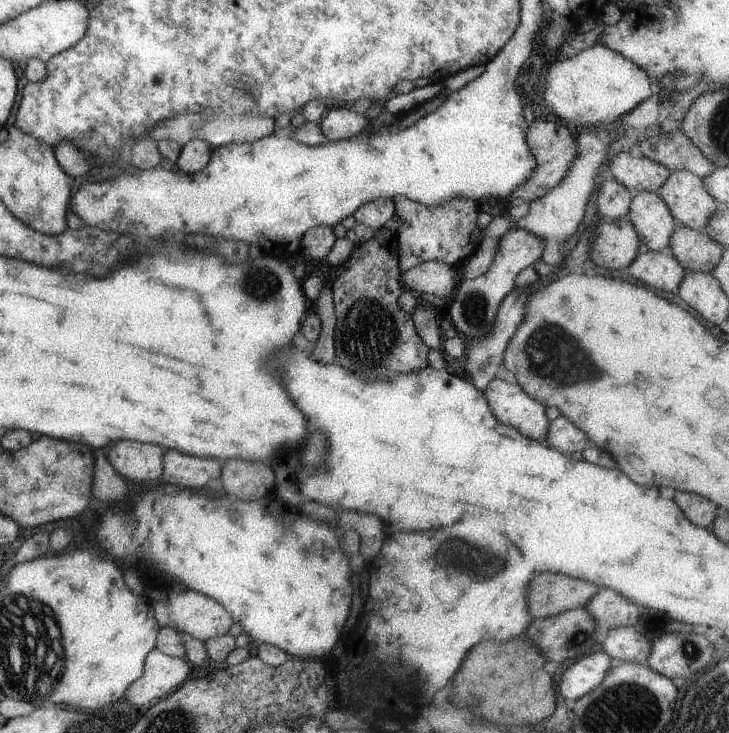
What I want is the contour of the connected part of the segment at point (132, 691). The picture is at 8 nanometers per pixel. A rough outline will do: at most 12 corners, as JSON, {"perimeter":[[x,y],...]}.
{"perimeter":[[153,647],[124,696],[139,710],[174,691],[191,666]]}

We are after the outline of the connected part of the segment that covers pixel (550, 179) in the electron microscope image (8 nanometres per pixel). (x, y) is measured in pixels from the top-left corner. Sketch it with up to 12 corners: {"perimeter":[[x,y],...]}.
{"perimeter":[[556,120],[529,123],[535,168],[510,197],[530,203],[563,178],[576,153]]}

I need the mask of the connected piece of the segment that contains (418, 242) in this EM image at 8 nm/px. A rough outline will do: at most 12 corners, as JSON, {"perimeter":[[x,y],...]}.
{"perimeter":[[471,199],[392,201],[401,273],[464,262],[483,238]]}

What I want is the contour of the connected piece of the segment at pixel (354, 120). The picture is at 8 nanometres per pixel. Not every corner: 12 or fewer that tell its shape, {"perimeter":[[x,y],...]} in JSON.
{"perimeter":[[331,108],[320,119],[328,141],[350,139],[365,128],[365,115]]}

